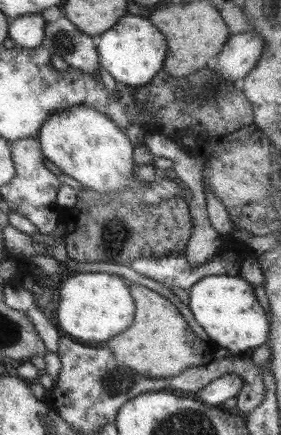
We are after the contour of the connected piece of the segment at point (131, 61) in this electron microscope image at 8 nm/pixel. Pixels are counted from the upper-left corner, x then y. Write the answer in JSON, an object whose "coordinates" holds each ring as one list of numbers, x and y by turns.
{"coordinates":[[122,16,111,30,99,35,96,43,101,66,113,76,117,83,138,87,149,84,163,69,168,44,165,36,141,16]]}

